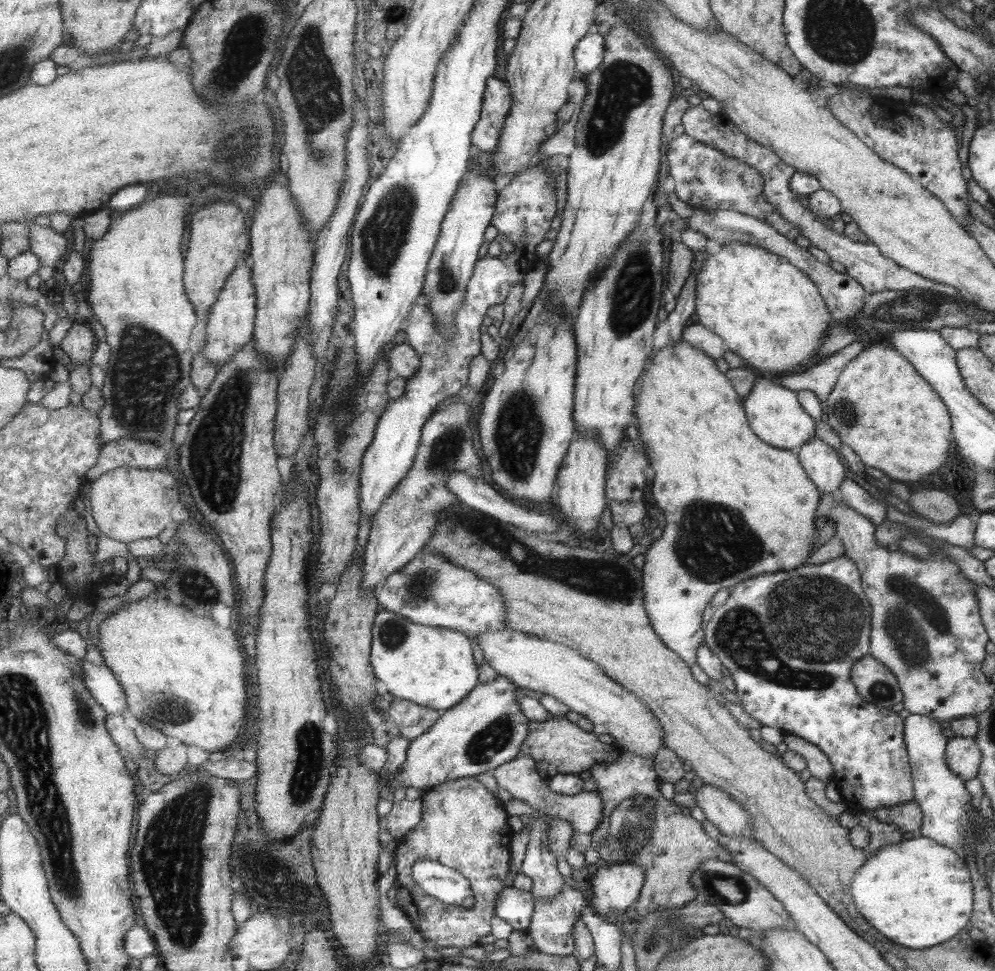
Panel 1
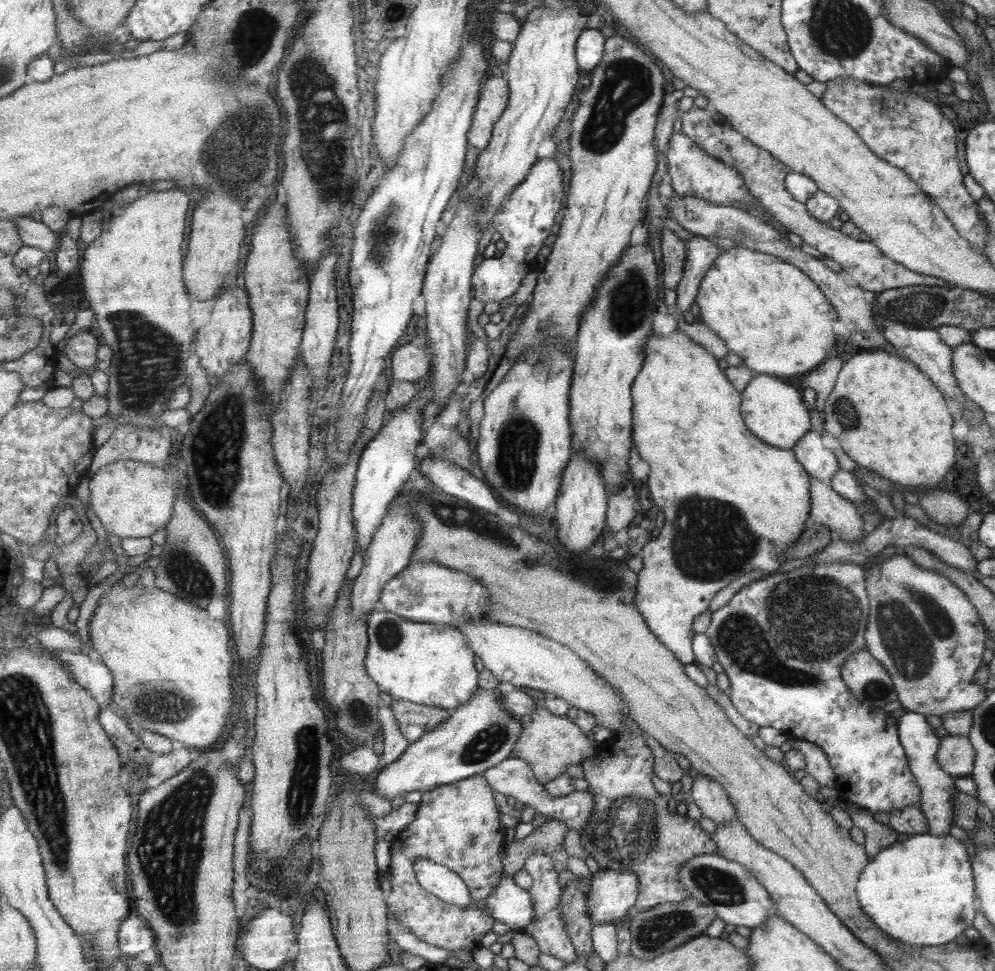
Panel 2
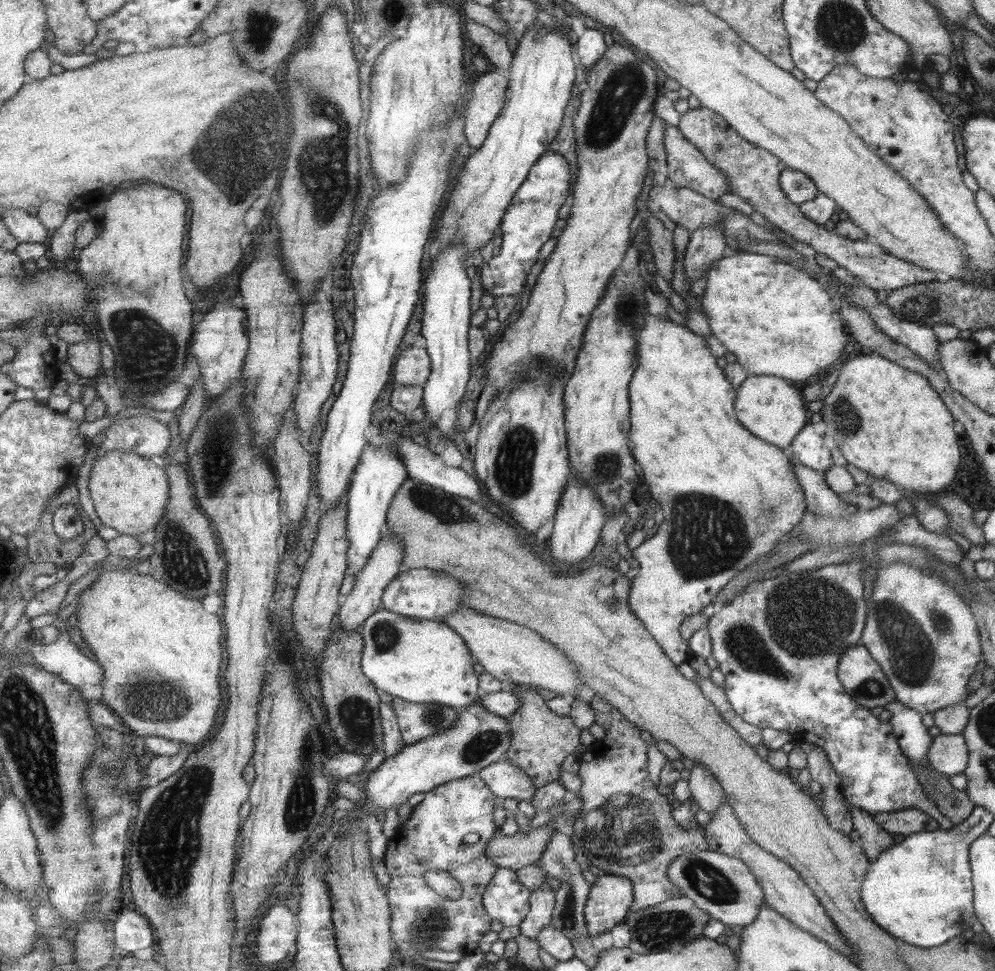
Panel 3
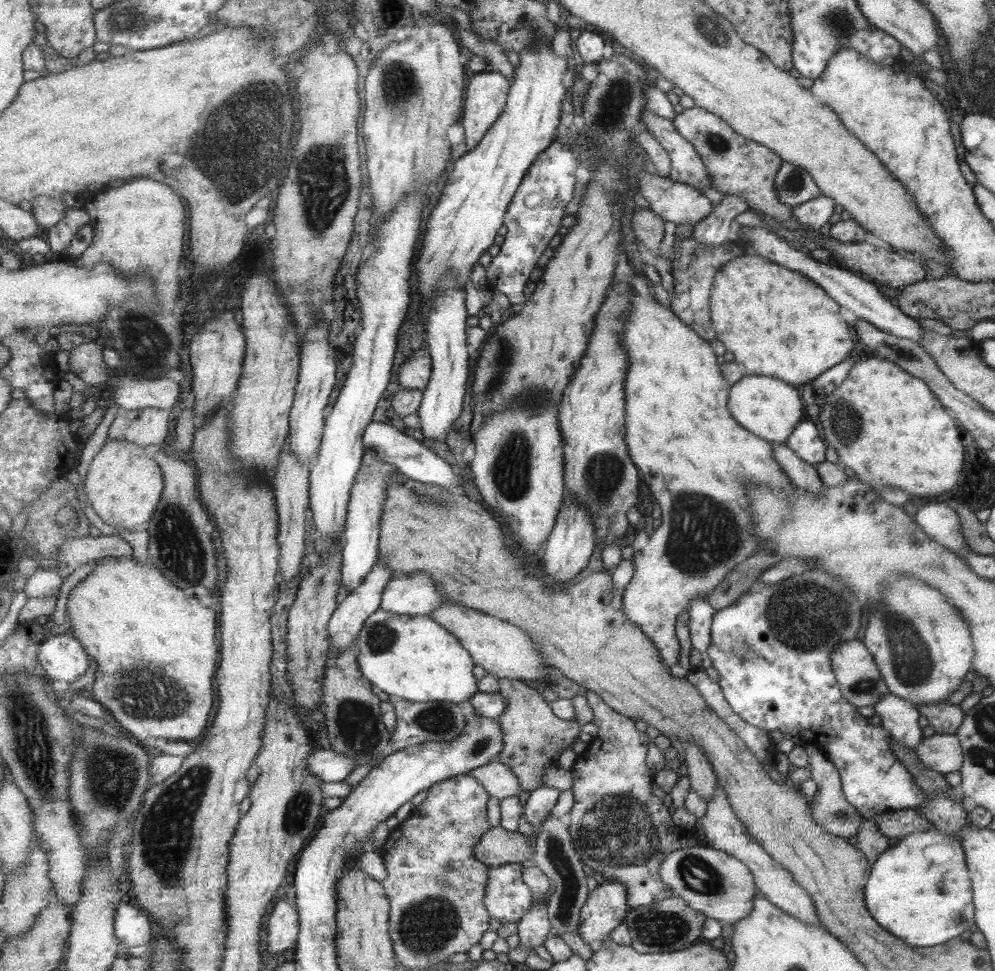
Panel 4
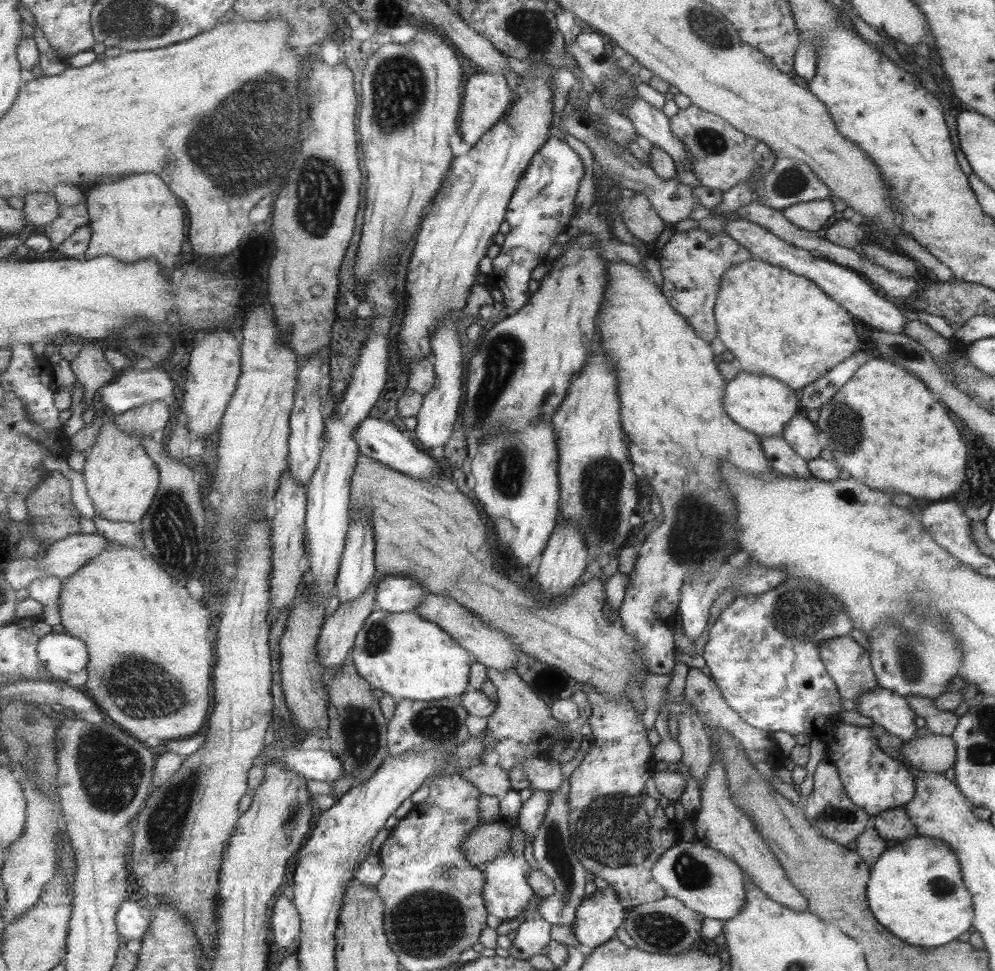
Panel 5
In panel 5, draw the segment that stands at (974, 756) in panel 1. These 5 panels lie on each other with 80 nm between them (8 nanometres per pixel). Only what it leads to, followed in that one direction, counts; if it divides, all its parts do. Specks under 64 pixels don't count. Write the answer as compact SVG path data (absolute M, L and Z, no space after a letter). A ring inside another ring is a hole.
M934 732L902 741L898 754L910 768L927 772L952 768L955 760L954 742L948 733Z

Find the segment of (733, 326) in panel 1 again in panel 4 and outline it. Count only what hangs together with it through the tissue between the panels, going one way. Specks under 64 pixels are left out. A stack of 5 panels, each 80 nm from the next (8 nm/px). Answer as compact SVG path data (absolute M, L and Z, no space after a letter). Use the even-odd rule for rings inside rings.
M745 251L726 262L716 274L710 297L711 321L716 338L745 369L745 375L780 379L789 386L802 387L822 372L841 362L853 348L853 332L839 316L839 306L807 275L779 266L775 262Z

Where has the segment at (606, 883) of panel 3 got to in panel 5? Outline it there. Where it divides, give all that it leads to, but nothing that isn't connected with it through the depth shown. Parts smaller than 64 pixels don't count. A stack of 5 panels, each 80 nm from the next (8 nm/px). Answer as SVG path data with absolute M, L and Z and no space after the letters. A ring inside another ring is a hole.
M613 887L596 889L577 909L576 921L572 924L575 936L586 947L599 948L617 937L627 910Z

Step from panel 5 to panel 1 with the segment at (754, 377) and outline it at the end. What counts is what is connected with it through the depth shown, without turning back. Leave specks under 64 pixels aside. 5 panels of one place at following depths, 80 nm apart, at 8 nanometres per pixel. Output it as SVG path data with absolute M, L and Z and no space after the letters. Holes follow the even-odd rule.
M765 378L755 379L753 388L743 398L744 414L747 416L748 425L753 434L762 439L769 446L794 452L803 446L813 434L813 420L803 412L803 408L797 404L795 391L787 387L777 386L773 381Z

